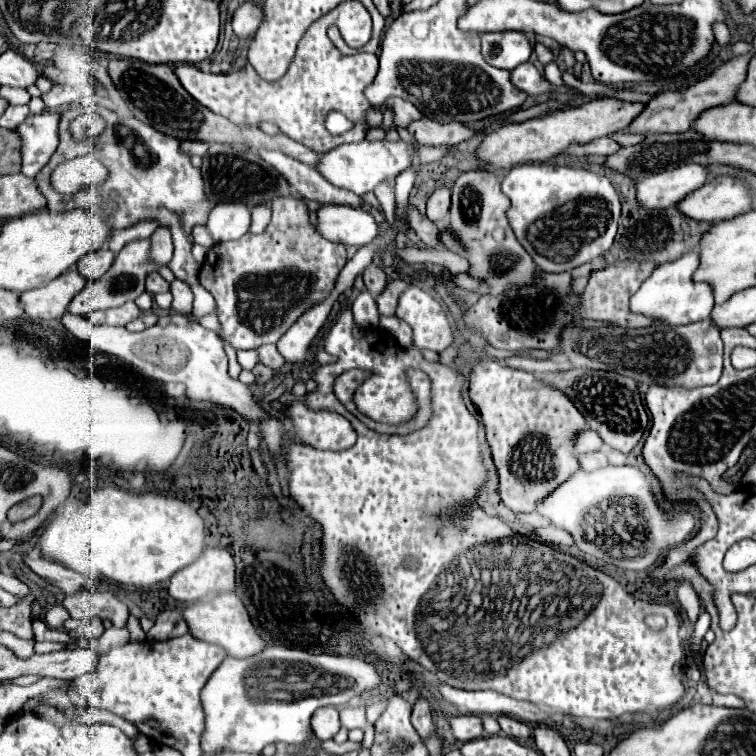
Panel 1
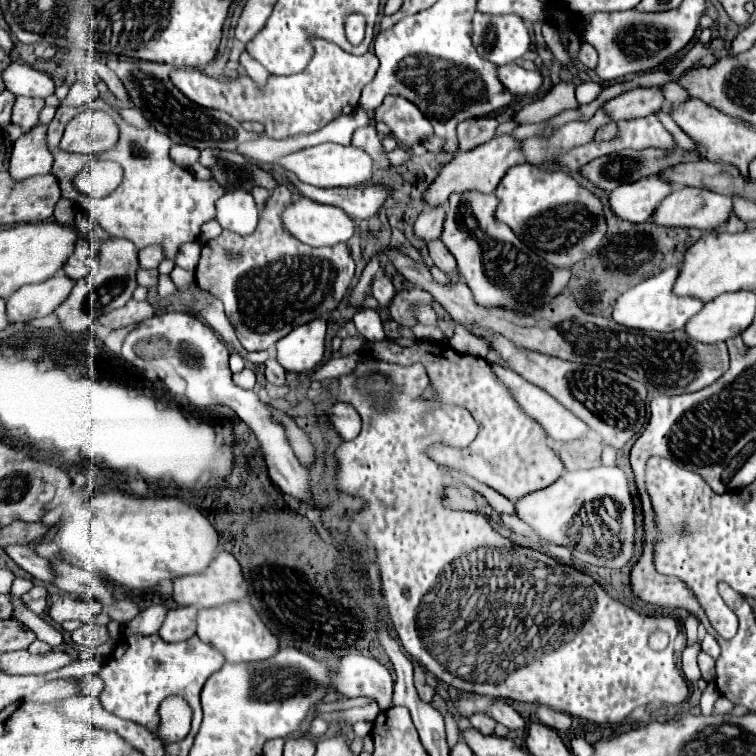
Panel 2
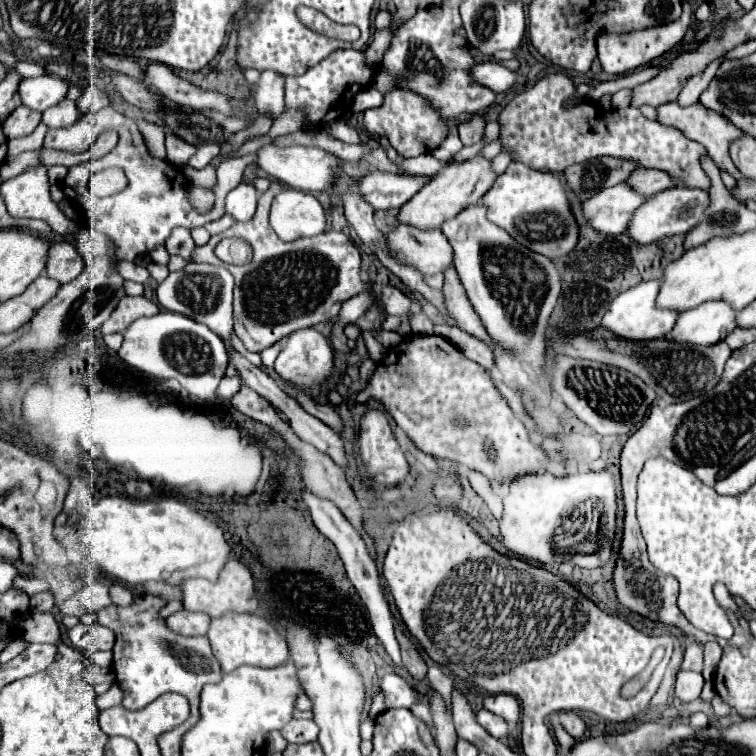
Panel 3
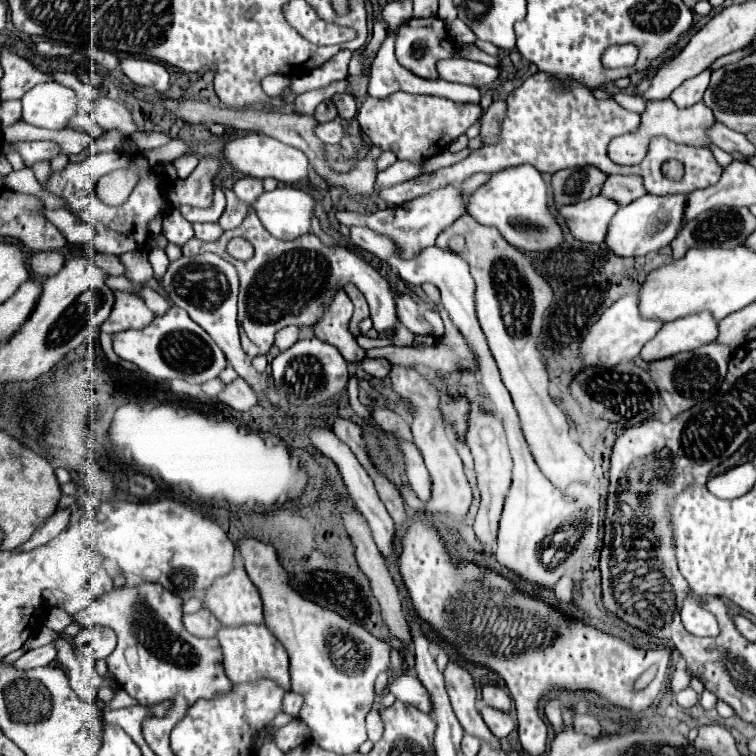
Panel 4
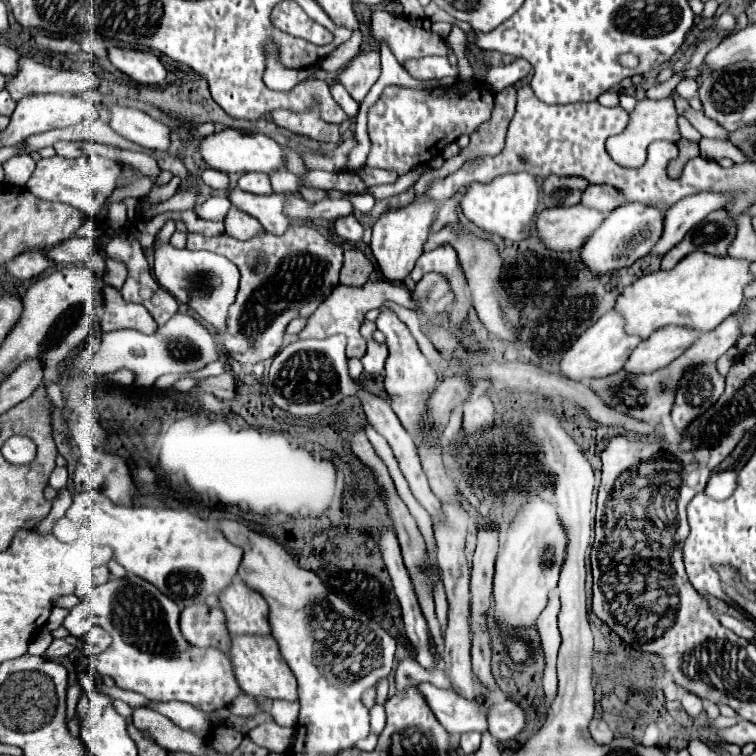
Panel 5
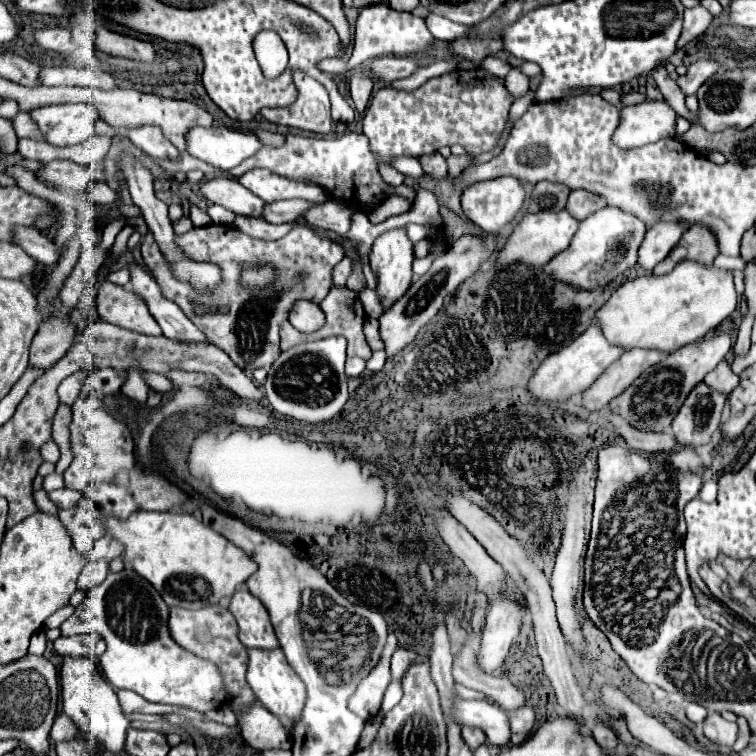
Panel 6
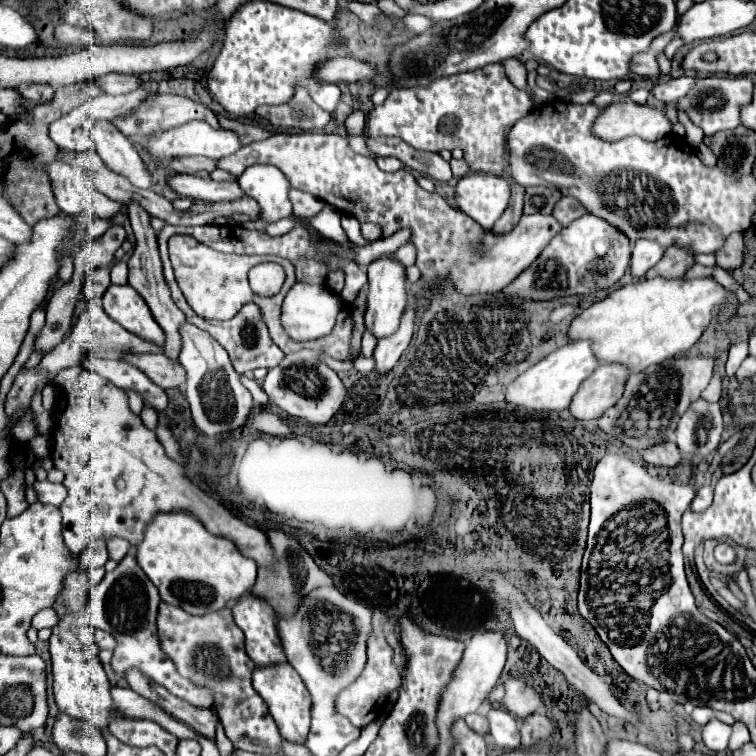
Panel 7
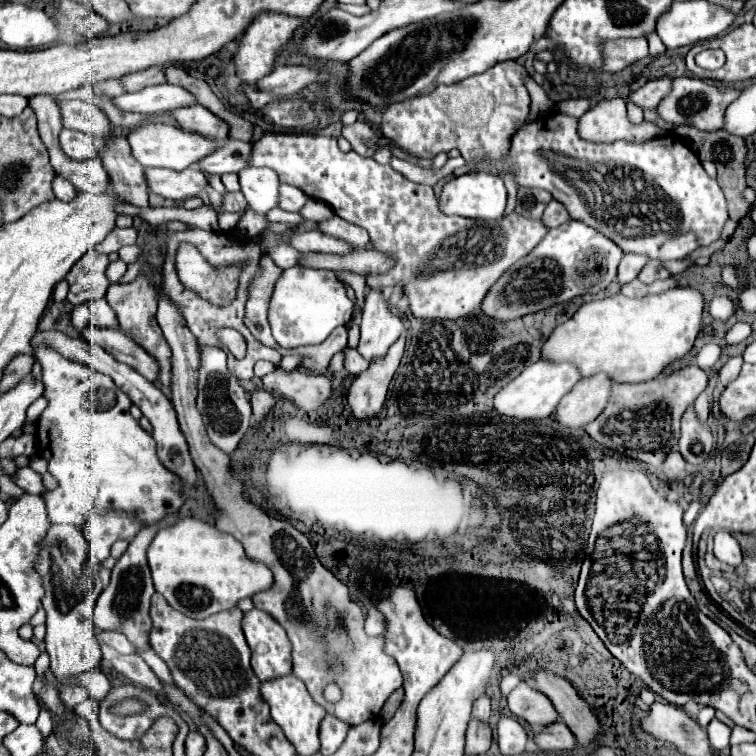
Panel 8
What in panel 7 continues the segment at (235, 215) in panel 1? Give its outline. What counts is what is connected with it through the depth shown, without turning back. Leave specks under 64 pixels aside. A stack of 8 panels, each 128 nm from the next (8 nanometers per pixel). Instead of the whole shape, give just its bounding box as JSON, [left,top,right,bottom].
[238,166,292,230]

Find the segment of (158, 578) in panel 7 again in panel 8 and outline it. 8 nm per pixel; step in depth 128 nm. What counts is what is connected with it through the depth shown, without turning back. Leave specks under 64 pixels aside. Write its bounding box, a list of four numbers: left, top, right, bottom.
[148,518,274,618]

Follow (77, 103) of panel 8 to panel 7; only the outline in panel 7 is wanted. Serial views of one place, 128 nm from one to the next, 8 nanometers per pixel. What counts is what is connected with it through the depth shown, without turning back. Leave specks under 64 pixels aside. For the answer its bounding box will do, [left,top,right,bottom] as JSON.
[92,120,150,188]

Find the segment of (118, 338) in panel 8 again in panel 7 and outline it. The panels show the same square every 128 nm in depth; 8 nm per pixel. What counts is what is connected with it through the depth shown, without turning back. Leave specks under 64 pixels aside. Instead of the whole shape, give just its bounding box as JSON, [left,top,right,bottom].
[122,354,184,390]

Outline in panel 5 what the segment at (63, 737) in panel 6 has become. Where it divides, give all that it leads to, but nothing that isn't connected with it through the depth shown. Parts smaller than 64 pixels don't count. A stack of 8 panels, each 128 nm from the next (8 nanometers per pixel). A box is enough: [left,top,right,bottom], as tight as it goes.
[66,684,81,723]

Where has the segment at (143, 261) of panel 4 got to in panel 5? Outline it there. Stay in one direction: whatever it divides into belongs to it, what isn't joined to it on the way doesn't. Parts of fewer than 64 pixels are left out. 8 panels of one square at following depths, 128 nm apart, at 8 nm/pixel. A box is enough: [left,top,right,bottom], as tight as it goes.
[102,258,128,288]

